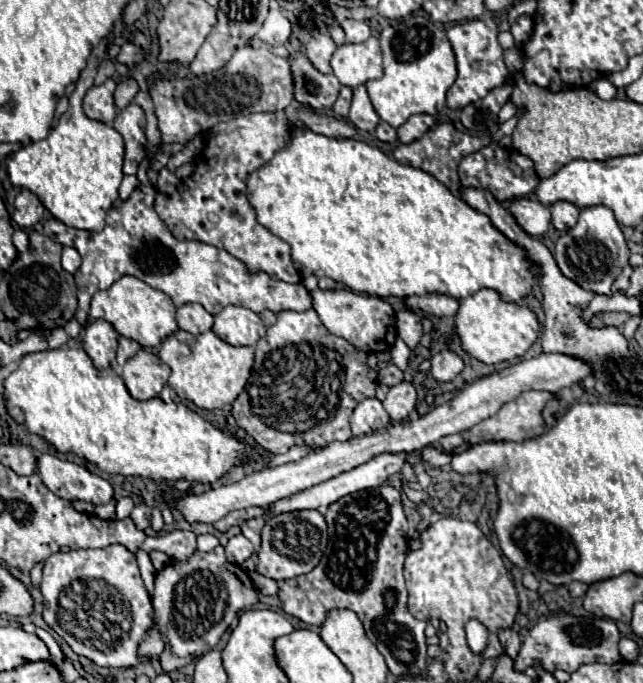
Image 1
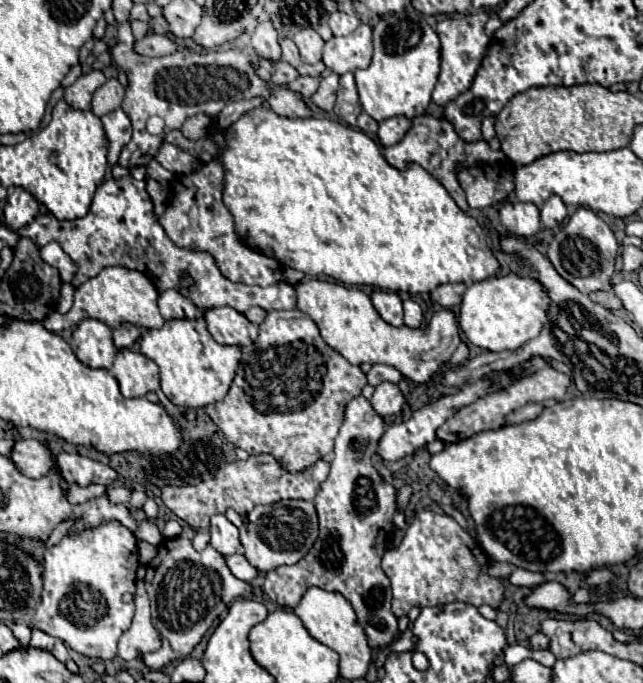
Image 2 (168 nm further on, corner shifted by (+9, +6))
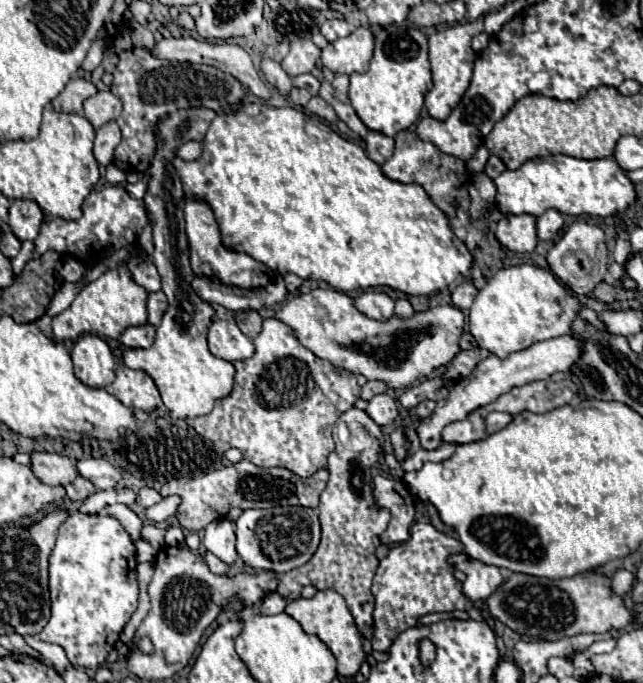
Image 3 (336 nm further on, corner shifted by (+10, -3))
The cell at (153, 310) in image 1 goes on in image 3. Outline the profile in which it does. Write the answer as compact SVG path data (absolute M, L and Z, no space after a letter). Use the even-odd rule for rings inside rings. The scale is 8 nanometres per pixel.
M117 267L91 281L65 311L53 317L53 335L59 341L77 341L83 333L119 339L127 327L143 323L147 323L147 291L133 281L127 267Z

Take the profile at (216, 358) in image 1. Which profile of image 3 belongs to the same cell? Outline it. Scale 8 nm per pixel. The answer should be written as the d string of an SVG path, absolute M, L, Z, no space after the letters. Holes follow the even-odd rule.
M189 107L189 109L177 109L177 113L165 115L161 117L161 121L157 121L155 139L159 157L153 157L151 167L147 169L149 185L143 197L147 219L153 229L153 243L155 243L153 263L161 273L161 289L167 295L169 307L157 329L155 343L149 349L123 351L123 363L129 369L145 371L155 381L161 399L173 419L187 419L187 417L193 419L199 415L207 415L217 399L227 397L231 393L235 375L235 367L225 359L213 357L211 351L207 349L207 341L203 341L215 309L205 301L201 301L191 287L195 273L191 271L189 265L189 245L185 235L185 219L183 219L185 193L173 169L175 151L187 141L203 141L205 131L215 115L217 113L213 109ZM163 259L165 259L165 269L163 269Z

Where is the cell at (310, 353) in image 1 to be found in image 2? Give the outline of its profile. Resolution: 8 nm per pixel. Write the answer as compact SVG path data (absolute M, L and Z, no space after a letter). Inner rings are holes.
M296 308L272 310L260 324L256 346L242 348L242 362L230 392L222 402L206 406L206 412L236 448L242 448L252 456L268 452L280 462L284 470L302 472L332 452L334 438L342 426L344 408L352 398L362 394L364 386L366 374L360 370L360 366L350 364L340 352L330 348L322 340L318 326L314 320L310 320L310 316L298 312Z

